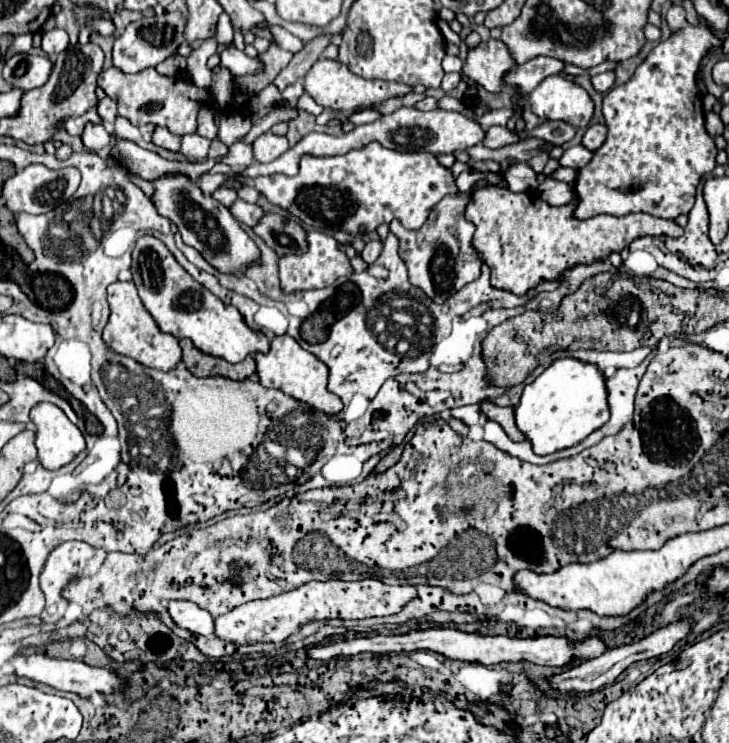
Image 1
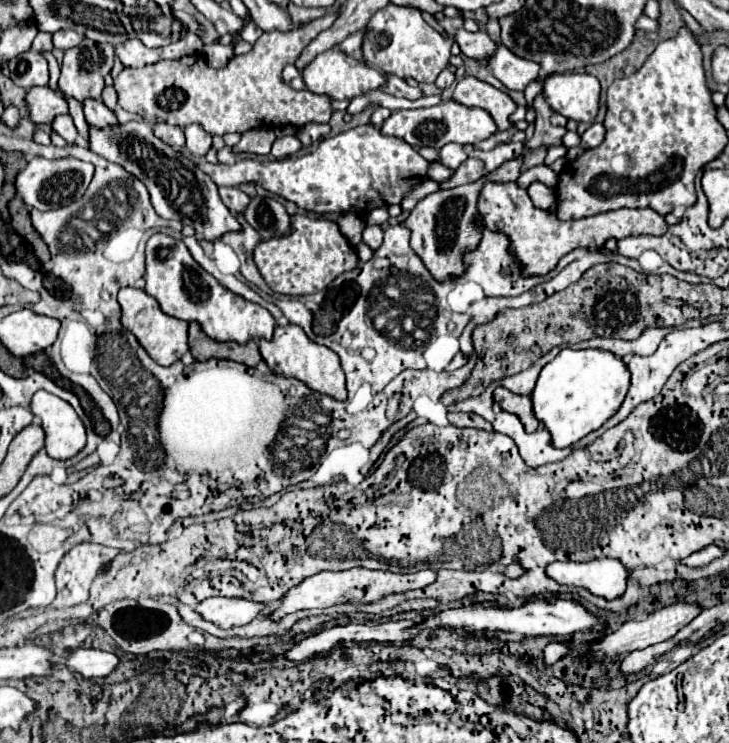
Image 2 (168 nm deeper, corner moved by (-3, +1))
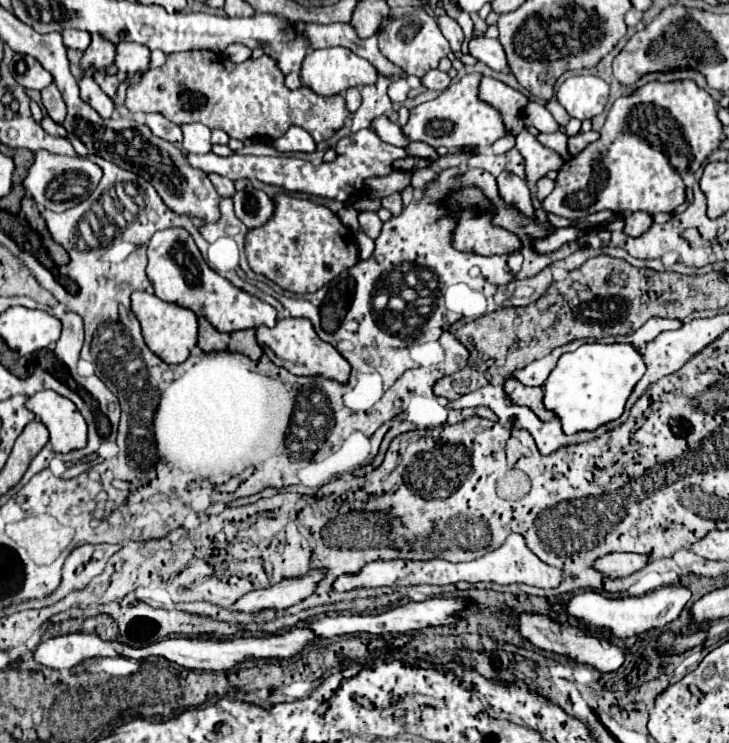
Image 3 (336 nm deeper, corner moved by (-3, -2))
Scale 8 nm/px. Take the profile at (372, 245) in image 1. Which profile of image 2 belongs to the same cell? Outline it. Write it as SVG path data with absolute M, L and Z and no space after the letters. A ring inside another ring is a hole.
M371 225L371 227L365 227L363 229L363 241L373 249L377 251L379 245L383 243L383 231L379 225Z

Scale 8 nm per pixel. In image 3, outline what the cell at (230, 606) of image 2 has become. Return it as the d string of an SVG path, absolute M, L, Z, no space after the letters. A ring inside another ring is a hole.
M319 568L319 570L309 570L307 574L297 576L297 578L283 578L281 582L277 582L269 588L245 594L233 608L243 610L243 612L259 612L263 608L285 610L285 608L305 600L307 596L311 596L315 592L317 584L325 576L327 576L327 570Z

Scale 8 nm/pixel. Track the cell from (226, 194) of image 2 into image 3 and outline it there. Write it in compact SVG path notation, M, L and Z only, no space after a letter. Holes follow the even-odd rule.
M209 174L209 180L213 182L213 186L217 188L217 192L219 192L221 196L233 196L235 186L233 186L233 182L231 182L229 178L219 176L219 174Z

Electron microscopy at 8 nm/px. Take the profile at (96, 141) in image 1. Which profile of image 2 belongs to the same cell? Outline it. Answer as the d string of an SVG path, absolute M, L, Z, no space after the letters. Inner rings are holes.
M99 99L83 101L83 109L85 109L87 123L95 125L95 129L105 129L105 127L111 127L111 125L117 125L117 119L115 119L113 111L107 109L103 105L103 101L99 101Z

